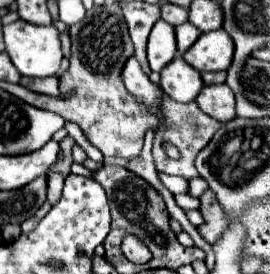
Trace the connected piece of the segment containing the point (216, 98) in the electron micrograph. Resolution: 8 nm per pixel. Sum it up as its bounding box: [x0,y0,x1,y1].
[197,84,235,122]

